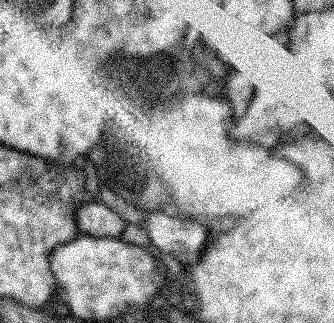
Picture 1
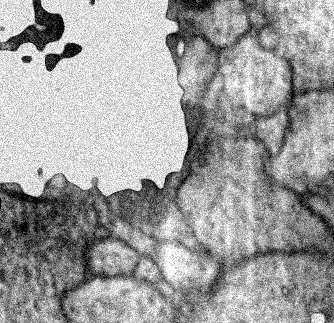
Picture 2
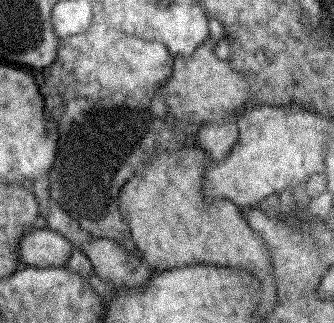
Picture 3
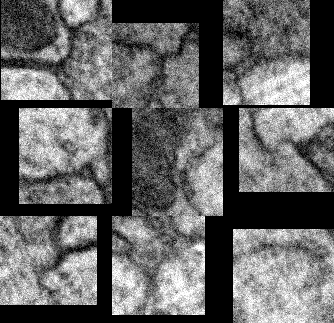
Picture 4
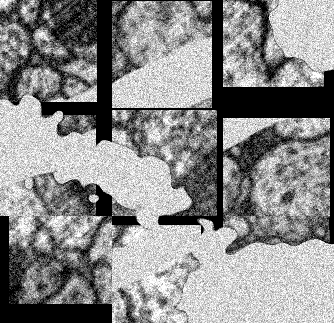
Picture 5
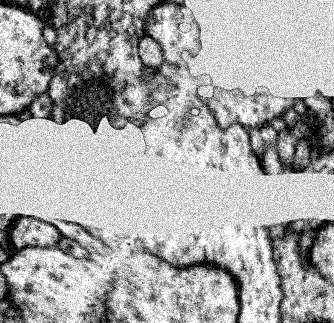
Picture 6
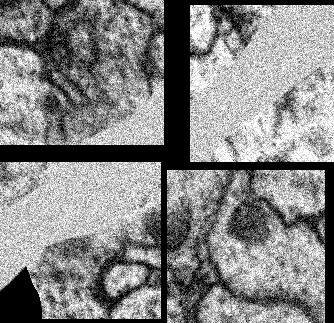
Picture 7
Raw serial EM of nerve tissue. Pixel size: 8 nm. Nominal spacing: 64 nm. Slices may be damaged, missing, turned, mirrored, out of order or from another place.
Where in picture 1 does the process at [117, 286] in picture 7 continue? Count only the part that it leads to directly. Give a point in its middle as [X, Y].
[99, 220]

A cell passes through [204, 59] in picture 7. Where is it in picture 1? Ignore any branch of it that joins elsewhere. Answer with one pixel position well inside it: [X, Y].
[259, 0]

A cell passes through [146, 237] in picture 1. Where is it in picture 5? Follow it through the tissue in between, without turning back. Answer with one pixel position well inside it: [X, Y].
[72, 88]

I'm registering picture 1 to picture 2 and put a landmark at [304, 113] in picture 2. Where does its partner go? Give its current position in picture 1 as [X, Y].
[305, 34]

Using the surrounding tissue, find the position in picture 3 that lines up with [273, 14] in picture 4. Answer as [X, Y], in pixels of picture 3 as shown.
[285, 64]

